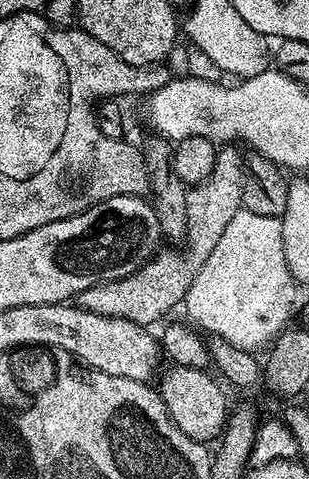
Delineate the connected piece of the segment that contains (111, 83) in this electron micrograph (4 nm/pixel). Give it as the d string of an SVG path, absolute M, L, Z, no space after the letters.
M52 26L44 32L44 36L48 48L60 57L60 62L64 64L67 90L70 93L68 116L74 122L74 130L99 128L96 124L95 108L101 101L132 93L148 96L171 82L166 79L166 74L158 74L158 70L150 70L148 65L129 65L116 56L106 44L101 44L100 40L96 40L79 26Z

